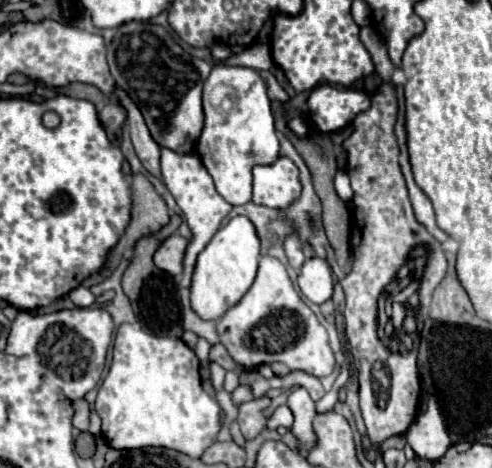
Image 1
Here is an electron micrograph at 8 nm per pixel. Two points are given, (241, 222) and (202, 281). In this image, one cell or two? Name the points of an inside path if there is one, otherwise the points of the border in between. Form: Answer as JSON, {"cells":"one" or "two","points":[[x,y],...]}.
{"cells":"one","points":[[202,278]]}

